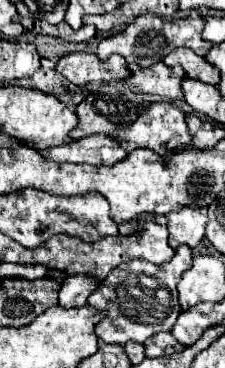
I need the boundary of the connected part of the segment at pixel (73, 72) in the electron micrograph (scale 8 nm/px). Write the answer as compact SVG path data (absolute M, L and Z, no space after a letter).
M68 53L60 57L56 71L74 85L86 85L90 81L125 80L130 75L128 63L118 54L100 61L92 53Z

